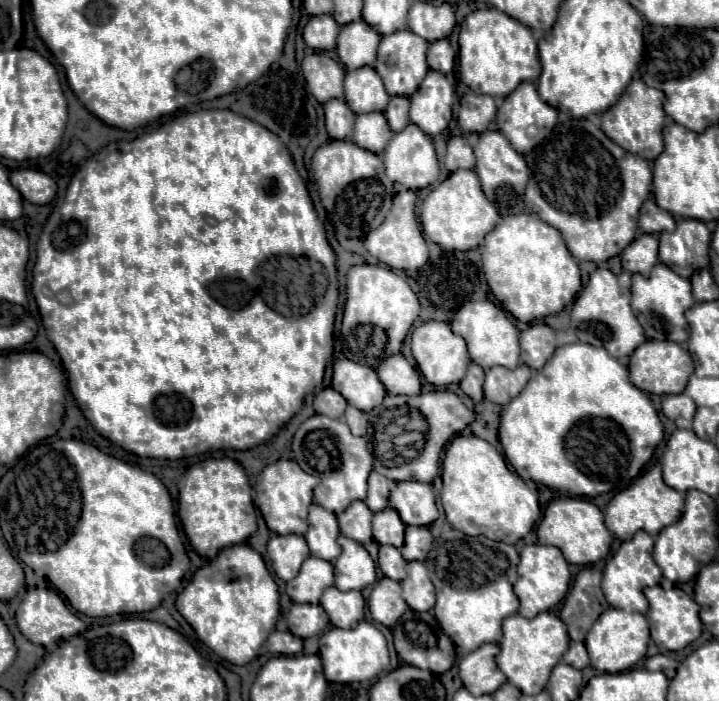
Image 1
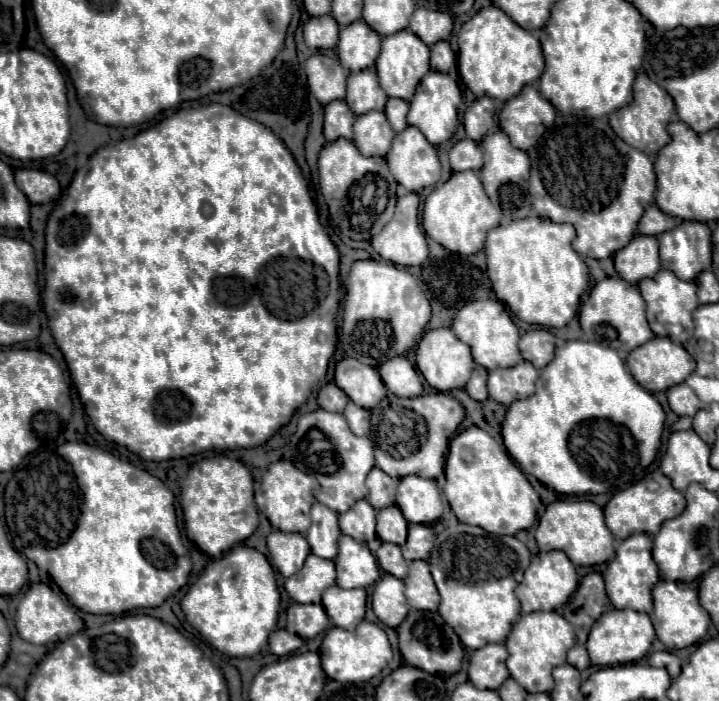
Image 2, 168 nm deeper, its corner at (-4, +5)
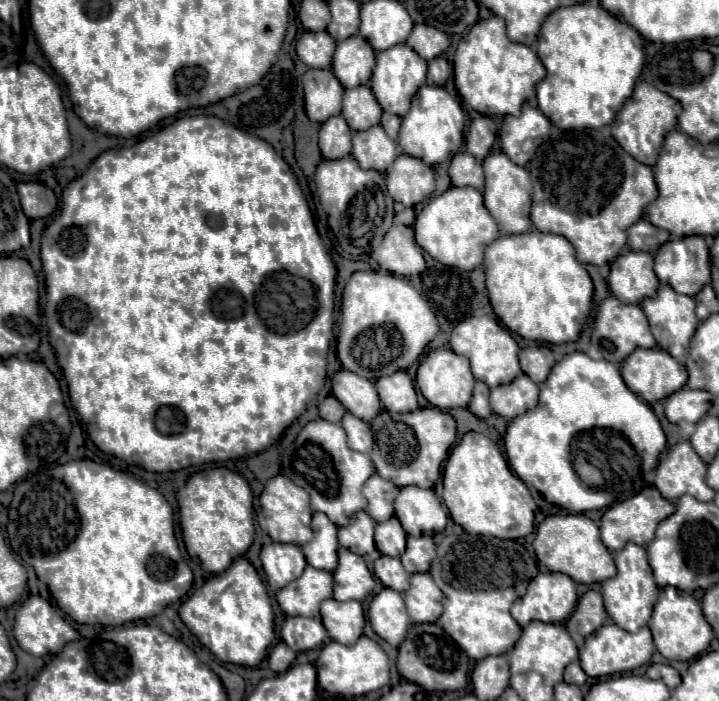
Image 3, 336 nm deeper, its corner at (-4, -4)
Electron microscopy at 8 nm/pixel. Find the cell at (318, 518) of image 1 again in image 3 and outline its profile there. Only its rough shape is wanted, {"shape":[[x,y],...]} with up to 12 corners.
{"shape":[[314,512],[314,538],[302,546],[308,564],[334,572],[338,526]]}

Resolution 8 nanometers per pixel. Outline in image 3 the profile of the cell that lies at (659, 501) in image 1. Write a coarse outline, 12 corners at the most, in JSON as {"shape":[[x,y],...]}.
{"shape":[[656,486],[612,504],[600,520],[612,552],[648,546],[674,512]]}

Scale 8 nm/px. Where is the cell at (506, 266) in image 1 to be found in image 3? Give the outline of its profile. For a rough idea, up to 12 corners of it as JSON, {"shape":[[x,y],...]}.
{"shape":[[540,230],[486,248],[496,316],[518,336],[580,336],[592,280]]}

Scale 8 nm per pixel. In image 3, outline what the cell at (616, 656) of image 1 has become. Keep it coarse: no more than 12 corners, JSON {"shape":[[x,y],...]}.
{"shape":[[604,624],[586,638],[580,666],[592,678],[652,658],[648,626]]}

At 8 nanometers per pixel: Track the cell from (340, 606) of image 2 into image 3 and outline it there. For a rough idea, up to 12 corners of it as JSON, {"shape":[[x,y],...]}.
{"shape":[[324,600],[320,614],[332,640],[350,646],[362,636],[358,600]]}

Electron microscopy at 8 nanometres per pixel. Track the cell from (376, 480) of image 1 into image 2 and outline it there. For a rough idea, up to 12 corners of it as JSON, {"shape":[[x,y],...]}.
{"shape":[[374,467],[368,501],[376,511],[396,503],[398,481]]}

